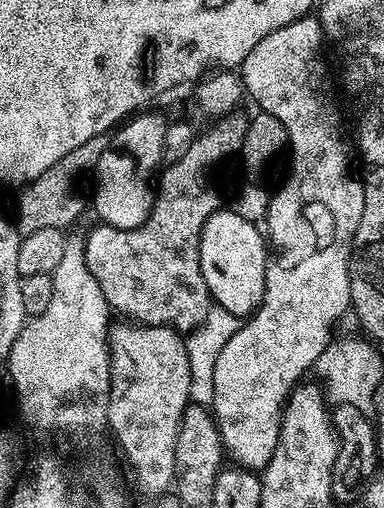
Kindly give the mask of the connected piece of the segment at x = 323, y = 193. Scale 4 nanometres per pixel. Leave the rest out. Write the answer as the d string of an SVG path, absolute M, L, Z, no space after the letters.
M305 16L258 40L250 56L246 56L238 68L245 95L253 98L263 113L282 120L290 154L292 150L288 179L277 194L271 195L268 204L266 234L270 239L270 257L264 277L264 302L234 336L226 340L226 348L218 352L218 361L214 363L214 396L210 410L216 419L216 430L220 433L225 455L240 469L253 472L263 471L270 464L274 448L278 448L280 419L289 394L305 377L303 374L319 363L322 352L334 340L332 329L336 321L344 313L347 315L352 305L348 261L352 258L352 241L362 220L364 183L359 177L355 178L348 167L344 126L324 83L324 58L320 55L323 46L326 46L326 39L319 17Z

